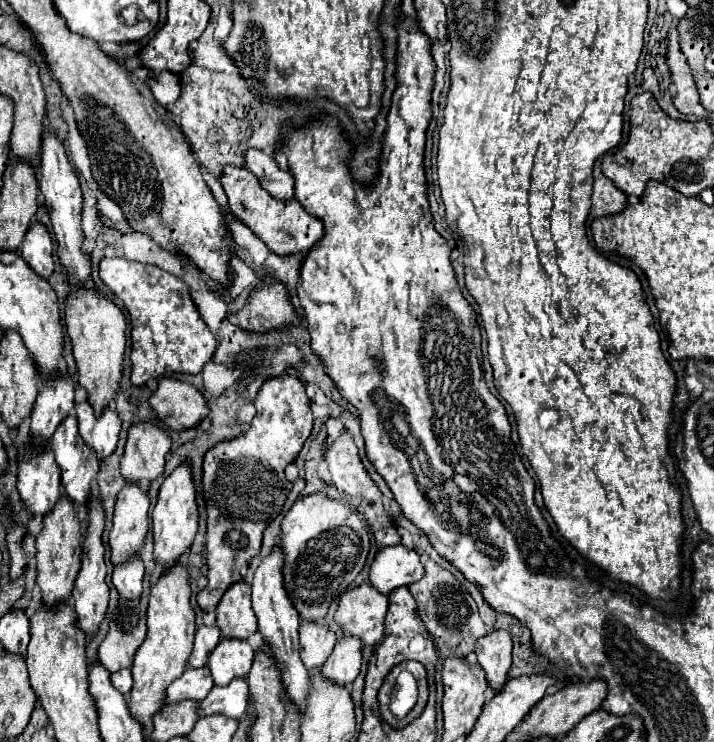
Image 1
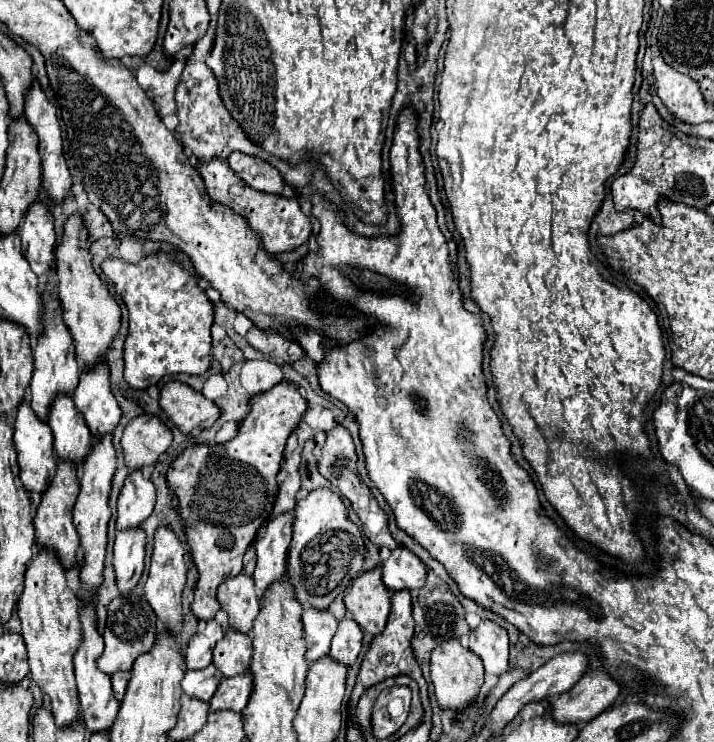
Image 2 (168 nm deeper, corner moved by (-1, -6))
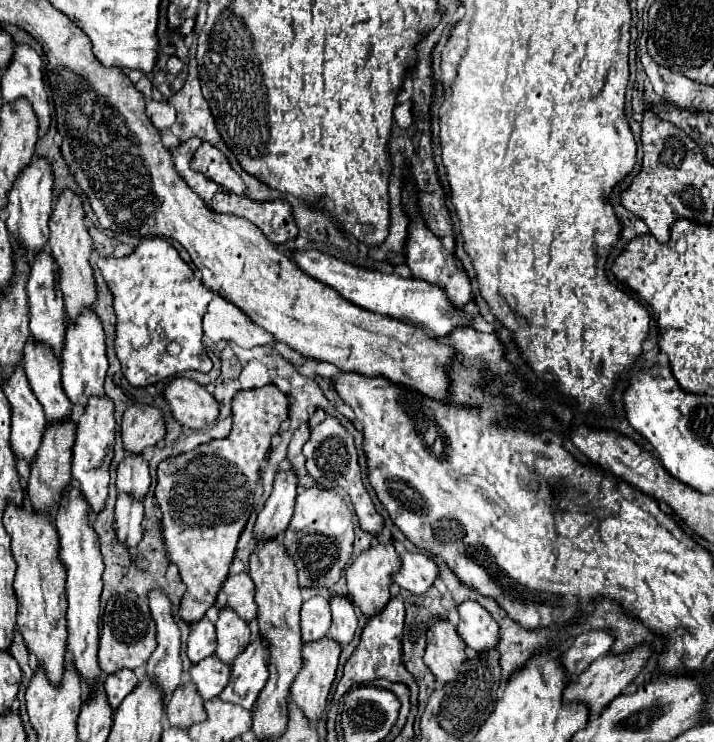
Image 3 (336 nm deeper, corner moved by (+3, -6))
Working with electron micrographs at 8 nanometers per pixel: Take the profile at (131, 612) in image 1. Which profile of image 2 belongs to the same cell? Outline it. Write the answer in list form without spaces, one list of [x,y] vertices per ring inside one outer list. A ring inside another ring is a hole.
[[[121,594],[109,604],[109,616],[107,626],[103,632],[105,638],[105,652],[99,656],[97,666],[105,674],[113,674],[113,694],[121,702],[127,690],[127,682],[131,678],[131,672],[117,672],[117,670],[131,670],[137,656],[149,652],[157,640],[157,616],[147,604],[143,596],[137,594]]]

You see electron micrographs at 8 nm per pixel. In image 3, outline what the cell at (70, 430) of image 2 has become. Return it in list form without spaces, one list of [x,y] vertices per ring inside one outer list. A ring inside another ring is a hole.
[[[29,340],[23,354],[23,368],[27,372],[33,394],[45,408],[47,422],[59,424],[71,420],[73,404],[65,396],[61,386],[61,364],[55,362],[51,350]]]

